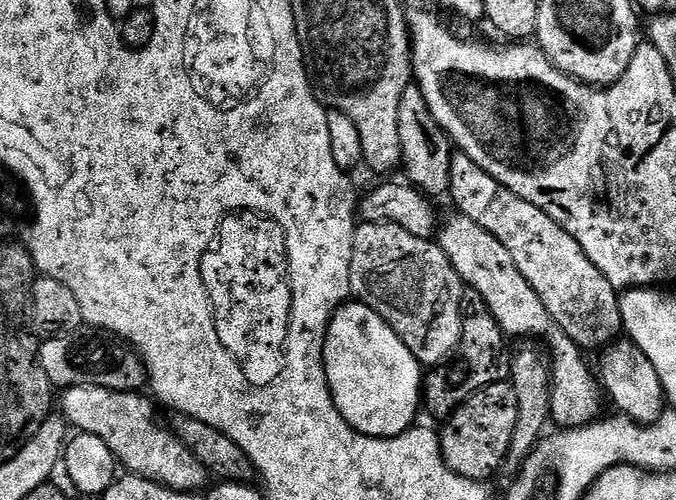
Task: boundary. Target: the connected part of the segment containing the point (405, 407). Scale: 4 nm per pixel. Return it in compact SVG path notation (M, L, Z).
M345 302L332 316L330 326L326 330L326 342L324 343L324 369L334 398L334 406L340 411L342 418L346 418L346 422L352 427L352 431L361 432L363 436L387 438L401 436L417 423L416 411L421 411L422 408L422 372L420 376L422 365L420 361L414 358L414 354L410 354L410 350L402 342L402 338L398 338L398 334L394 334L391 326L377 312L370 310L370 306L359 302Z

